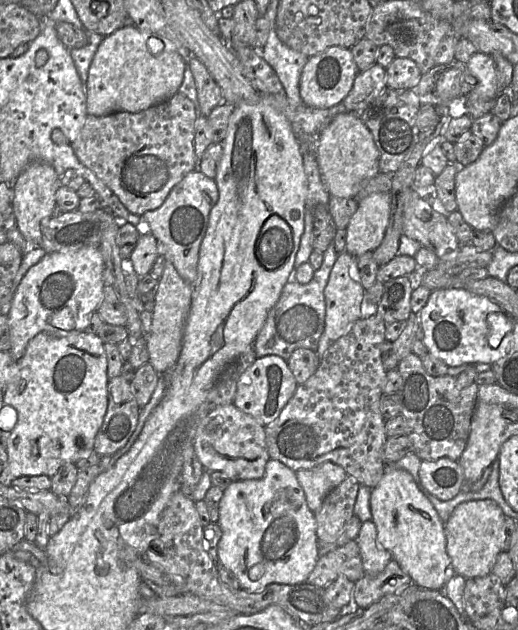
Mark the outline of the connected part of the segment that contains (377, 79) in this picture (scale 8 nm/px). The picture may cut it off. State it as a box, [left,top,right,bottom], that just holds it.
[343,63,386,113]

